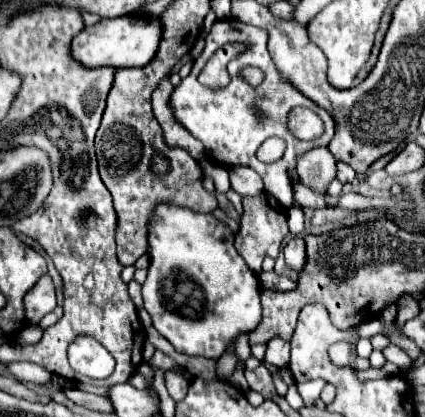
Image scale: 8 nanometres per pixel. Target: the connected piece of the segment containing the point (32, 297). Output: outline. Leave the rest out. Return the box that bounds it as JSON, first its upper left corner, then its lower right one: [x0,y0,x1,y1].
[25,275,57,323]

